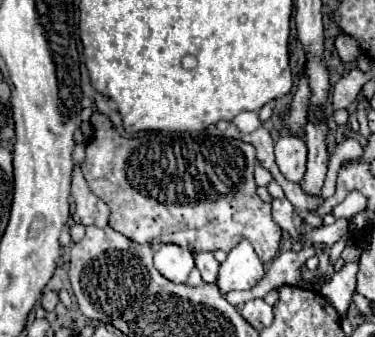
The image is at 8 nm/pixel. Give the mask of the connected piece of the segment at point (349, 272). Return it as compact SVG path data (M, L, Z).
M356 261L346 263L342 267L342 271L334 273L332 279L320 287L320 293L338 311L340 319L344 319L348 315L348 307L352 303L352 293L356 289L356 271L358 271Z

